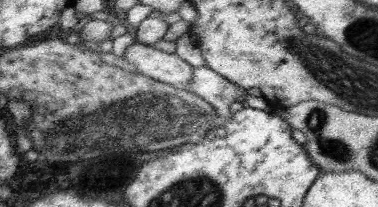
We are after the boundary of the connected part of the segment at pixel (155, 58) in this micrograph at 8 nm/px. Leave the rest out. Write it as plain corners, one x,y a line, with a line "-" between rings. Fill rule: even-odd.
139,42
125,52
127,62
135,66
135,73
144,74
159,82
186,88
193,78
193,67
175,53
167,53

